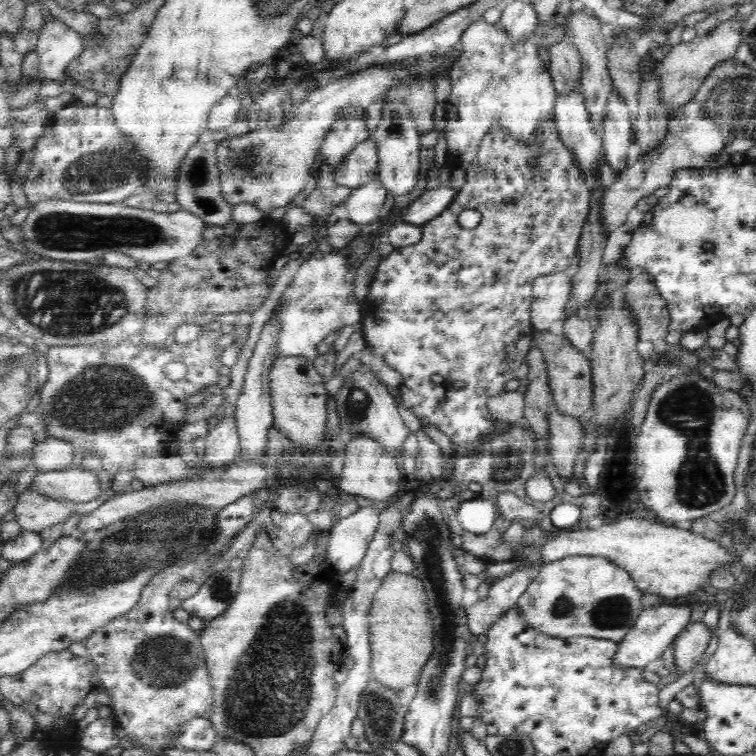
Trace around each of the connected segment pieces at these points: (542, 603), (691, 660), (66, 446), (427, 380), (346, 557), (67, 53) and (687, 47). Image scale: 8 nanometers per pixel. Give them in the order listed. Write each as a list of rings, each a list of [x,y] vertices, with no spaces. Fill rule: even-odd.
[[[566,555],[542,566],[515,606],[520,607],[522,619],[544,635],[556,638],[589,636],[619,643],[644,610],[640,603],[642,595],[628,571],[609,558],[602,555]]]
[[[701,620],[690,621],[678,634],[673,644],[675,664],[680,674],[686,674],[702,661],[710,636],[712,632]]]
[[[47,438],[32,449],[33,456],[30,459],[30,464],[34,464],[37,470],[51,471],[72,466],[75,448],[64,440]]]
[[[550,114],[550,118],[546,118],[546,121],[542,122],[531,136],[529,142],[526,143],[514,138],[514,135],[506,127],[500,125],[491,126],[490,130],[484,135],[478,154],[476,154],[472,165],[466,171],[465,183],[457,192],[454,200],[442,214],[421,225],[421,239],[417,243],[405,247],[395,247],[385,259],[380,261],[371,284],[372,288],[370,288],[367,296],[368,304],[366,304],[365,300],[361,303],[361,311],[364,314],[362,314],[360,323],[366,346],[402,375],[403,384],[399,387],[399,390],[402,393],[404,409],[408,409],[418,417],[424,428],[436,428],[446,434],[455,448],[469,444],[471,449],[474,449],[476,442],[480,442],[484,436],[488,436],[492,432],[494,422],[497,420],[488,411],[488,400],[492,396],[500,396],[504,392],[505,384],[508,380],[514,379],[514,372],[522,364],[525,364],[525,358],[532,350],[531,340],[536,330],[531,326],[531,310],[529,306],[532,302],[534,279],[540,275],[565,271],[574,253],[579,250],[579,238],[589,213],[592,188],[590,188],[582,168],[575,164],[572,150],[568,149],[565,142],[562,141],[554,116],[555,114]],[[534,160],[537,161],[536,166],[530,167],[529,162]],[[465,208],[480,212],[481,221],[475,228],[464,229],[459,226],[458,215]],[[456,382],[464,382],[464,388],[454,388],[452,385]]]
[[[362,503],[356,513],[338,521],[331,529],[328,544],[328,557],[330,557],[330,560],[328,562],[332,563],[334,569],[338,570],[338,573],[342,576],[352,568],[360,566],[369,542],[376,532],[379,524],[379,513],[374,508],[374,503]]]
[[[57,19],[46,22],[38,34],[36,52],[38,75],[54,82],[64,82],[65,67],[85,49],[82,36]]]
[[[746,18],[742,21],[729,19],[727,22],[722,22],[707,36],[697,36],[692,43],[680,43],[670,47],[669,53],[654,68],[659,76],[661,88],[659,99],[665,104],[667,110],[690,102],[690,98],[696,94],[696,90],[718,62],[735,58],[735,50],[742,42],[744,22]]]

